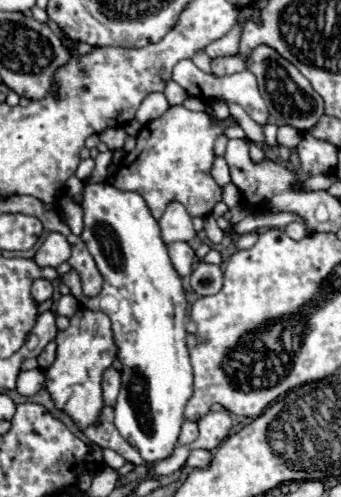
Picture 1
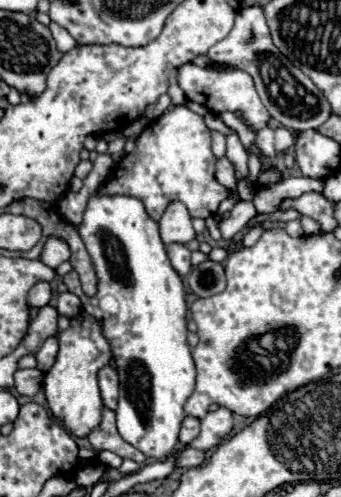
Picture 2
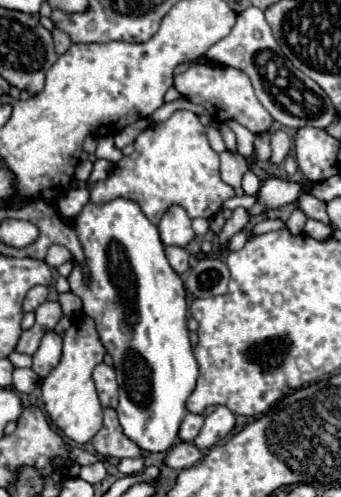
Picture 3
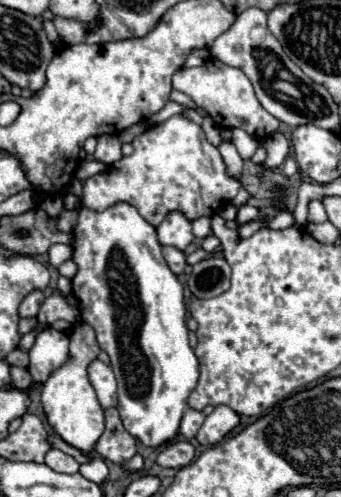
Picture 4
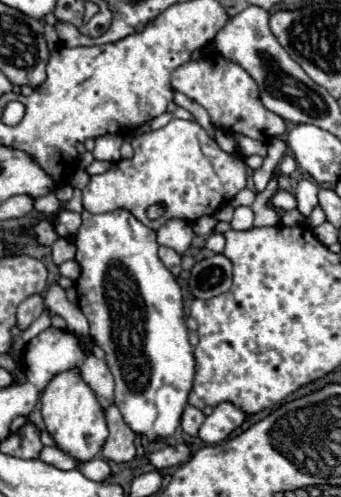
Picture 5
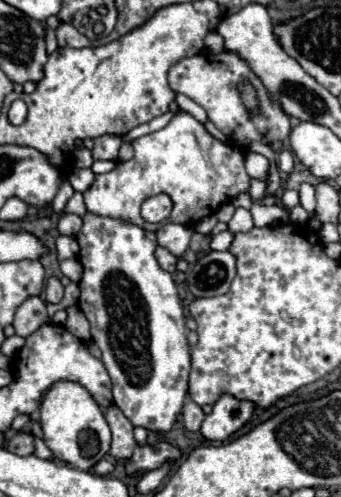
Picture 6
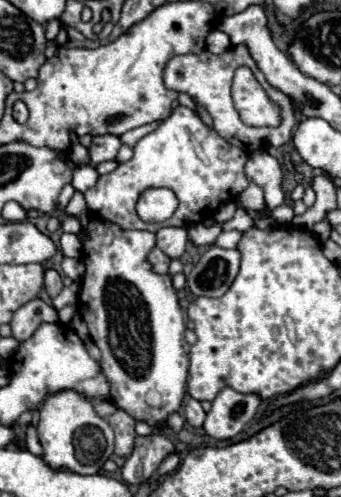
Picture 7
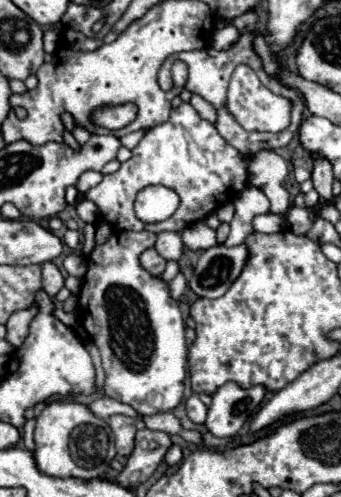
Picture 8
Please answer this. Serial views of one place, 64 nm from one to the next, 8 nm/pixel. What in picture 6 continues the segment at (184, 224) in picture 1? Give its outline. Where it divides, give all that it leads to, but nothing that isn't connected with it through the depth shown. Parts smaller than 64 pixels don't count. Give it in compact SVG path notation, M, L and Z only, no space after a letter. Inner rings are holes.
M164 224L158 232L158 244L162 248L166 248L168 252L172 252L176 258L180 258L188 244L190 244L190 238L192 238L192 228L190 226L184 226L184 224Z

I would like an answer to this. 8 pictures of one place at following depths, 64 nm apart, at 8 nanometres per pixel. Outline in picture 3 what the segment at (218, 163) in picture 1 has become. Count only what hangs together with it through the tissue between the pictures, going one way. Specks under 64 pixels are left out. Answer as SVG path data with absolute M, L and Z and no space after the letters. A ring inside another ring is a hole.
M224 150L220 154L220 174L222 174L222 180L226 184L234 186L238 196L244 196L240 182L242 182L242 176L246 174L246 170L248 170L248 162L246 162L244 156L240 156L236 152L228 152L228 150Z

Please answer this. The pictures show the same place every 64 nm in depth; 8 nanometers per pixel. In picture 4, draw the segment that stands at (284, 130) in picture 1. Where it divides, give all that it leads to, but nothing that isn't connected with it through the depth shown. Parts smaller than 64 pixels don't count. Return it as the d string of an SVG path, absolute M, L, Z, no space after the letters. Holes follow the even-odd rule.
M276 132L276 134L268 136L264 144L266 144L268 156L266 156L266 160L262 162L260 172L268 170L268 168L274 168L274 166L280 166L280 164L286 160L288 150L290 150L290 140L288 140L282 132Z

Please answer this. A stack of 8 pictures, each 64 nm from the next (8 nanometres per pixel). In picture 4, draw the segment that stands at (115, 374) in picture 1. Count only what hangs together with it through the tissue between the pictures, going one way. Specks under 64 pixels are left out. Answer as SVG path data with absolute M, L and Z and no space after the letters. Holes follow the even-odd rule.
M94 360L88 366L88 380L98 394L98 402L102 408L116 406L116 378L108 364Z

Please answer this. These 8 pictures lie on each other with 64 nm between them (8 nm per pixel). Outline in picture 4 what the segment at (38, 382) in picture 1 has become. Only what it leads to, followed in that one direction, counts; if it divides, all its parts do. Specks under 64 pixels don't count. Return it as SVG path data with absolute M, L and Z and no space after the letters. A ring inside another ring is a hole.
M12 366L10 368L10 374L12 374L12 386L18 388L18 390L28 390L32 386L32 376L26 368L16 368Z

